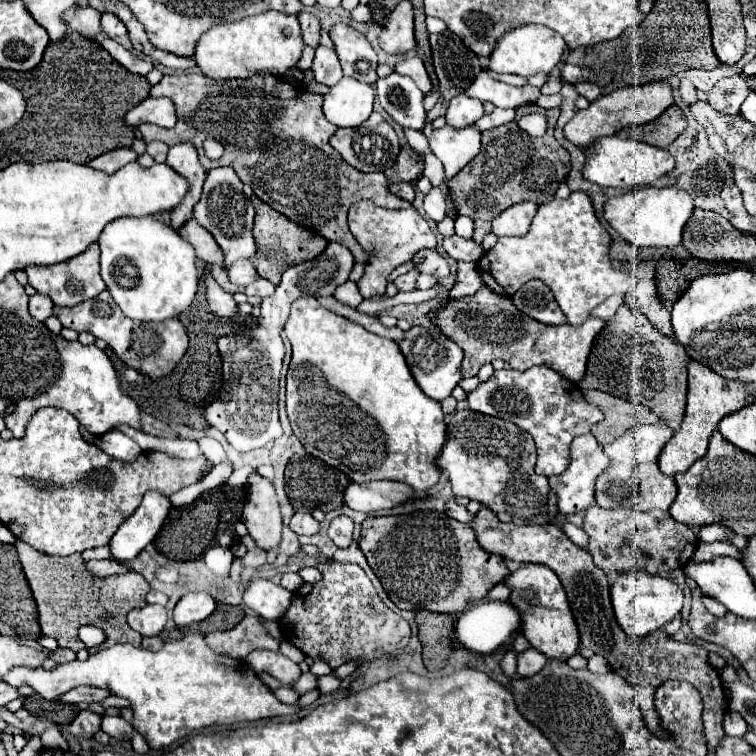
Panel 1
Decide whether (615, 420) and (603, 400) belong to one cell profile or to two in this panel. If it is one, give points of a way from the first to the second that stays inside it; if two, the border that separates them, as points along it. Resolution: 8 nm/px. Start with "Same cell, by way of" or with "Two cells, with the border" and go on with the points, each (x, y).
Same cell, by way of (612, 410)

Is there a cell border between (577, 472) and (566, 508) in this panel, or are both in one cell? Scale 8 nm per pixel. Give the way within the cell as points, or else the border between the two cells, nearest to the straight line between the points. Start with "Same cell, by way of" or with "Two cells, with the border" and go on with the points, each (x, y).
Same cell, by way of (566, 502)

